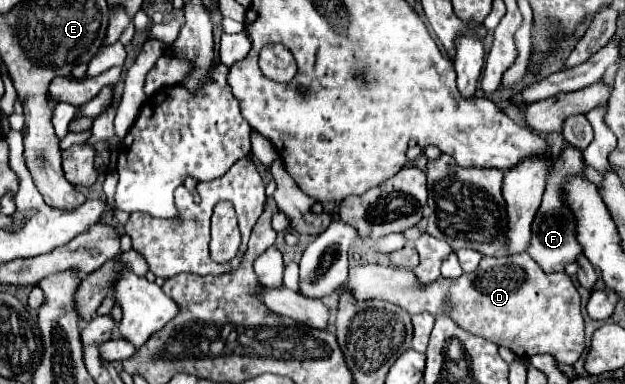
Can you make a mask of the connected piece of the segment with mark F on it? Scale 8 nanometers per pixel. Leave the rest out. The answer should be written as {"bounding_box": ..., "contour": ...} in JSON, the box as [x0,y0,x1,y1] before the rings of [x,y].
{"bounding_box":[526,147,584,271],"contour":[[[564,147],[560,157],[556,159],[552,173],[548,175],[548,183],[546,183],[546,191],[544,191],[544,199],[542,205],[534,217],[534,227],[532,227],[532,237],[530,237],[530,247],[526,249],[530,253],[530,257],[546,271],[564,271],[564,267],[568,263],[578,261],[578,255],[582,255],[582,245],[576,239],[576,219],[566,203],[566,179],[572,175],[584,175],[584,157],[582,151],[576,147]]]}

